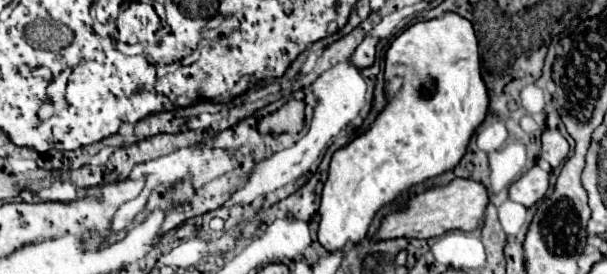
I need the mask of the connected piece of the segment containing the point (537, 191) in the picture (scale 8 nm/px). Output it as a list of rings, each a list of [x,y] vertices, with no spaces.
[[[534,165],[524,173],[516,183],[510,185],[510,201],[516,201],[524,207],[536,205],[548,191],[548,173]]]

